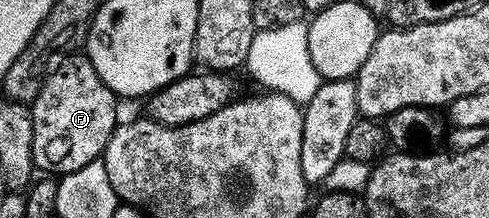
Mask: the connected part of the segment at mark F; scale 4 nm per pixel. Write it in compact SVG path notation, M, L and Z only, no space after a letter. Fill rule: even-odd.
M72 53L52 70L50 77L41 85L34 103L30 104L33 121L33 161L40 172L62 177L82 169L90 162L98 160L107 148L107 142L117 126L115 119L117 96L101 81L97 69L89 62L86 54Z

